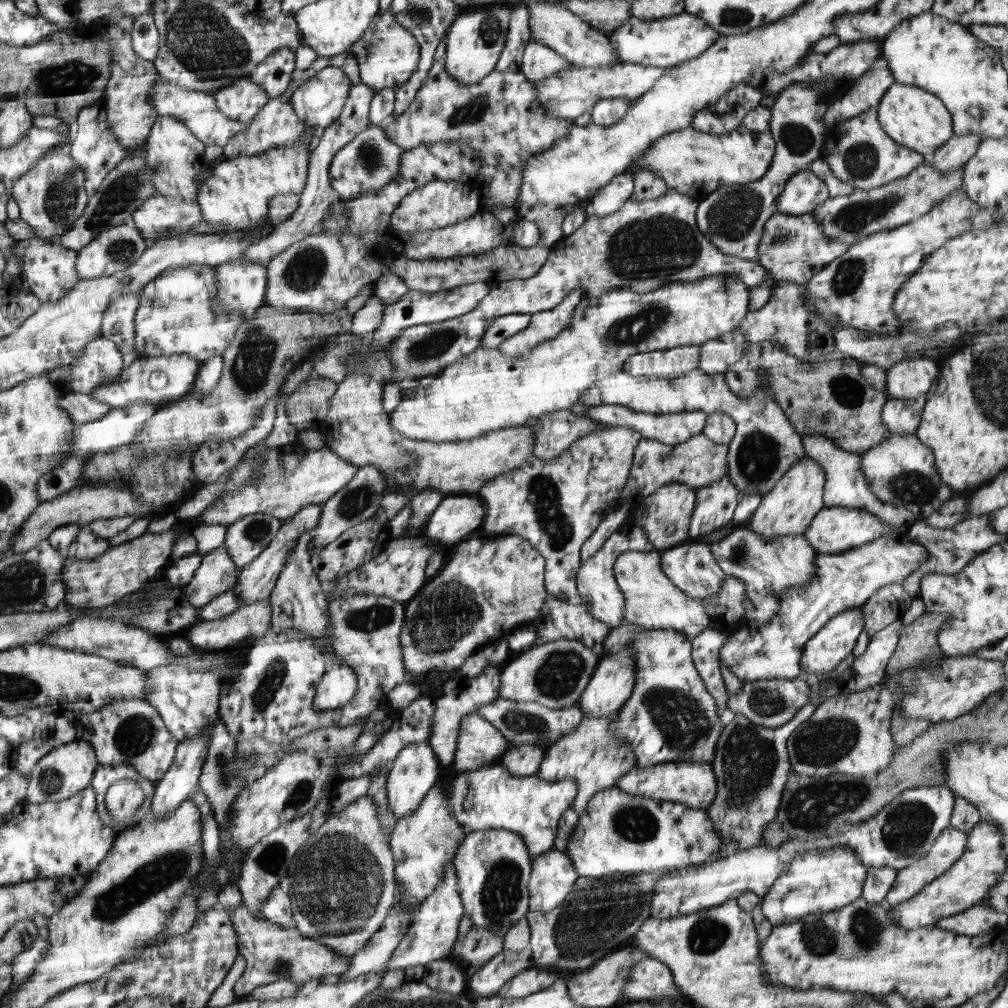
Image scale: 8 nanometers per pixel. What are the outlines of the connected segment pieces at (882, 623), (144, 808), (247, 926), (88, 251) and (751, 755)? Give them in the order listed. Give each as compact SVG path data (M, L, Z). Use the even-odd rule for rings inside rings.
M901 582L883 586L861 605L865 625L854 646L854 657L857 658L866 651L873 634L882 630L888 623L900 619L908 610L913 598Z
M99 764L95 771L94 779L91 781L91 787L96 793L96 811L98 817L102 820L105 825L113 825L117 831L128 828L132 823L138 825L142 819L151 812L151 804L154 796L155 781L148 780L141 776L141 774L130 765L104 765ZM132 779L138 782L142 787L142 793L145 794L144 802L142 806L136 810L135 814L129 818L129 820L123 820L122 822L113 822L106 805L104 802L108 787L119 780Z
M243 904L230 911L230 920L238 936L239 952L247 962L245 971L235 985L236 996L245 998L258 986L288 979L305 987L337 981L338 976L351 966L351 958L334 952L320 941L303 937L296 928L282 929L280 925L274 925L264 918L256 919Z
M112 227L97 234L90 244L79 250L77 273L82 280L124 271L143 255L148 245L136 227Z
M808 703L806 706L803 706L790 722L783 724L783 726L776 728L768 728L762 725L756 724L754 721L750 720L747 716L743 714L736 713L734 719L728 724L725 724L722 732L720 733L719 739L716 741L715 748L715 760L712 762L713 768L715 771L715 776L717 778L717 798L713 801L711 806L706 808L707 815L711 818L713 825L715 826L715 831L721 836L720 849L718 849L718 857L715 860L720 860L730 856L732 853L740 852L742 849L756 848L756 846L762 846L765 844L765 839L763 838L764 827L771 821L775 820L777 815L778 806L780 806L780 799L782 798L782 791L784 790L786 781L790 774L791 764L789 761L789 756L787 753L787 742L789 736L793 733L793 730L796 730L796 727L800 726L805 720L808 720L812 713L816 710L816 705Z

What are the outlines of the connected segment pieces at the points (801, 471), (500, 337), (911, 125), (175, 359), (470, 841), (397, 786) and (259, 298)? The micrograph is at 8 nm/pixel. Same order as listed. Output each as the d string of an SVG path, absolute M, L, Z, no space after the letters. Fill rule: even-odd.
M805 456L793 464L777 485L768 494L763 495L753 516L748 521L749 529L764 540L774 540L782 536L804 535L810 523L820 510L824 509L823 486L825 470L810 457Z
M520 313L499 316L483 334L480 347L497 348L506 339L510 339L514 335L518 335L520 331L528 328L531 319L531 315Z
M894 82L876 107L877 119L884 132L898 144L927 158L950 137L955 136L951 112L936 95L923 88Z
M187 354L172 355L167 358L140 356L136 360L132 359L128 366L122 368L122 373L116 381L96 387L90 396L114 409L142 401L152 405L168 405L192 391L201 364L202 362L197 358L190 358Z
M474 830L454 859L464 914L474 927L502 938L528 913L530 854L524 839L511 830Z
M427 741L408 744L400 754L396 755L396 758L390 764L387 779L387 796L389 798L389 809L395 814L397 820L419 809L423 798L438 780L440 764L434 749Z
M241 255L214 266L219 288L219 301L229 311L253 314L266 304L267 268Z

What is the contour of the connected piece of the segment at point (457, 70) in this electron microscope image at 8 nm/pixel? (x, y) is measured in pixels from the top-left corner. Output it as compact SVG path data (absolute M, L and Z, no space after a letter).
M504 3L482 5L460 13L448 32L445 66L448 72L465 85L478 84L498 66L500 55L506 46L510 31L511 11Z

